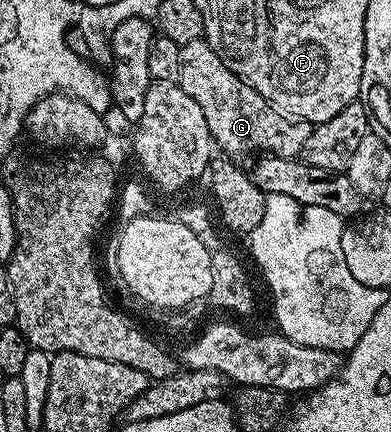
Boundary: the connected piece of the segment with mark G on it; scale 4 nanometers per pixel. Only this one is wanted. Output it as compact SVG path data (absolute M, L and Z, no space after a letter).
M207 40L182 45L181 71L177 83L185 95L197 99L197 107L201 107L205 114L205 123L209 123L211 140L218 148L220 145L224 149L220 149L224 154L235 159L243 159L239 157L247 157L255 152L291 158L298 158L302 154L305 139L309 139L313 128L311 122L300 121L270 105L249 83L225 67Z

